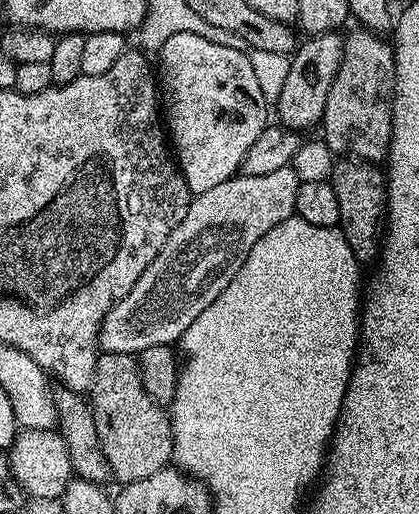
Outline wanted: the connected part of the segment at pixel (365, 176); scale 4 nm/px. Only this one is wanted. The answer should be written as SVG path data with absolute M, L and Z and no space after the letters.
M342 161L335 166L332 182L336 201L340 201L340 229L352 245L359 264L377 260L386 218L386 176L377 166L365 161Z

